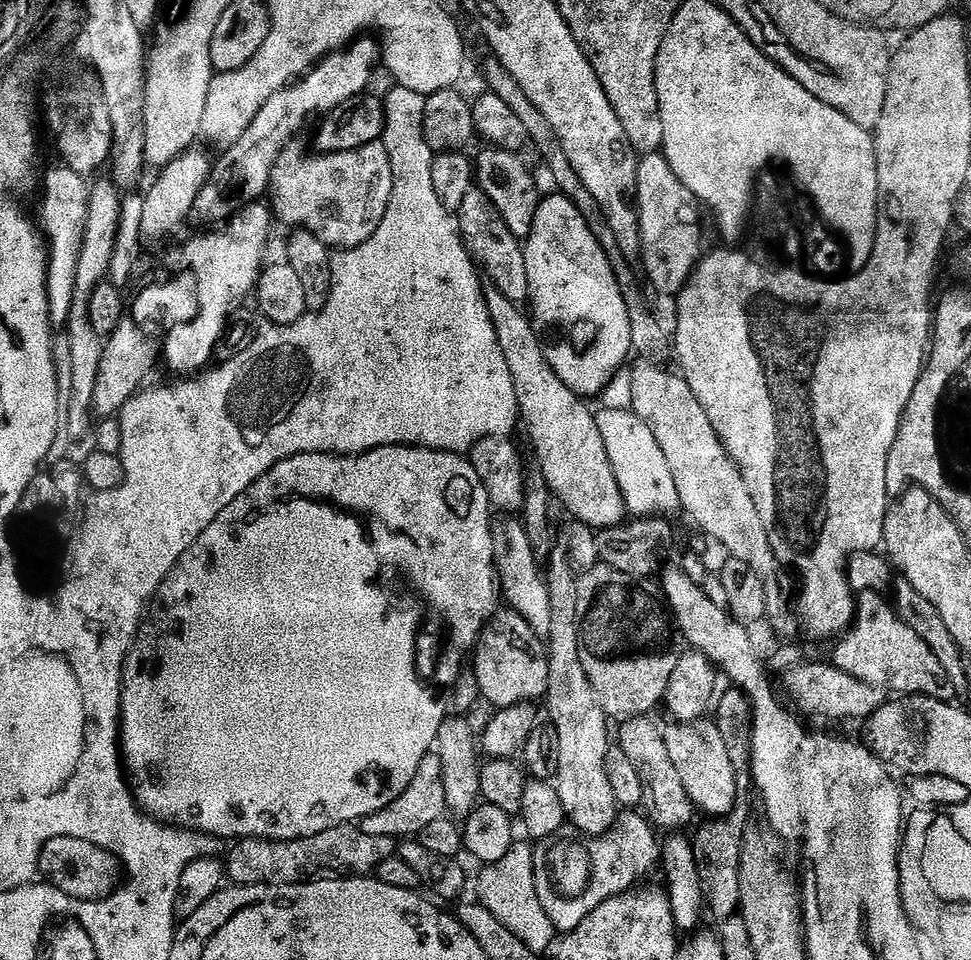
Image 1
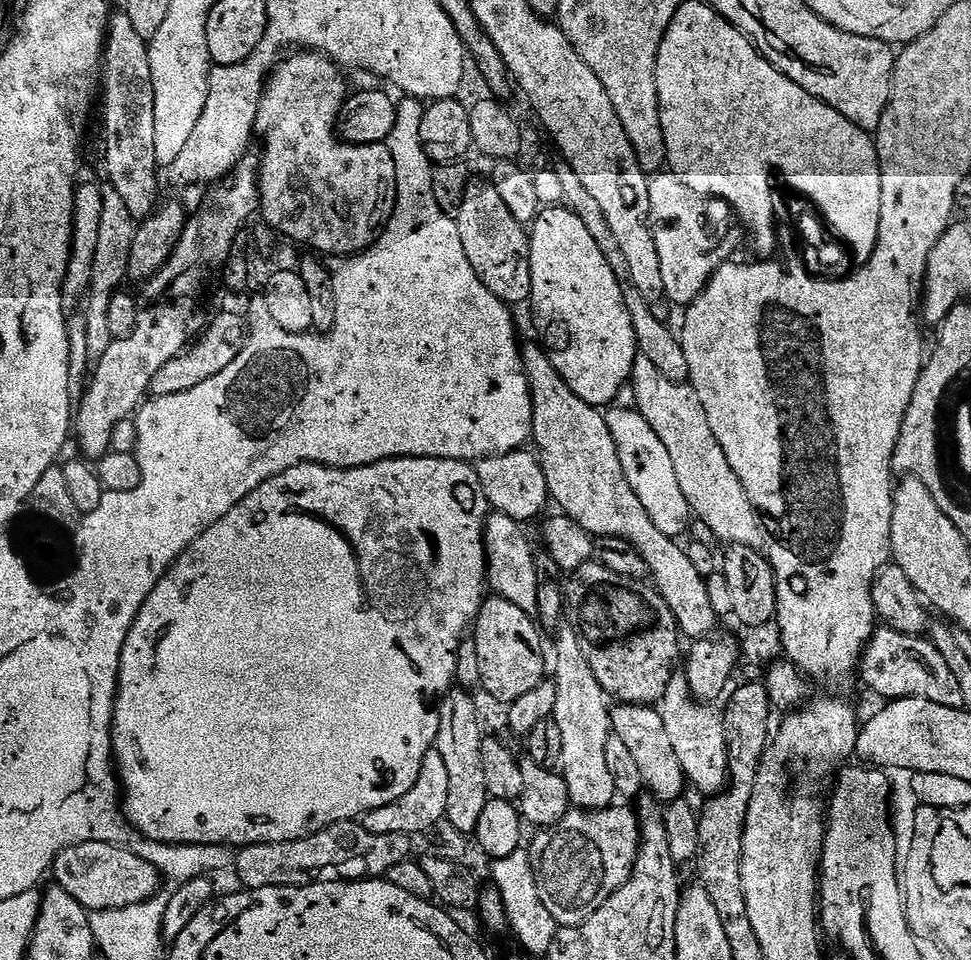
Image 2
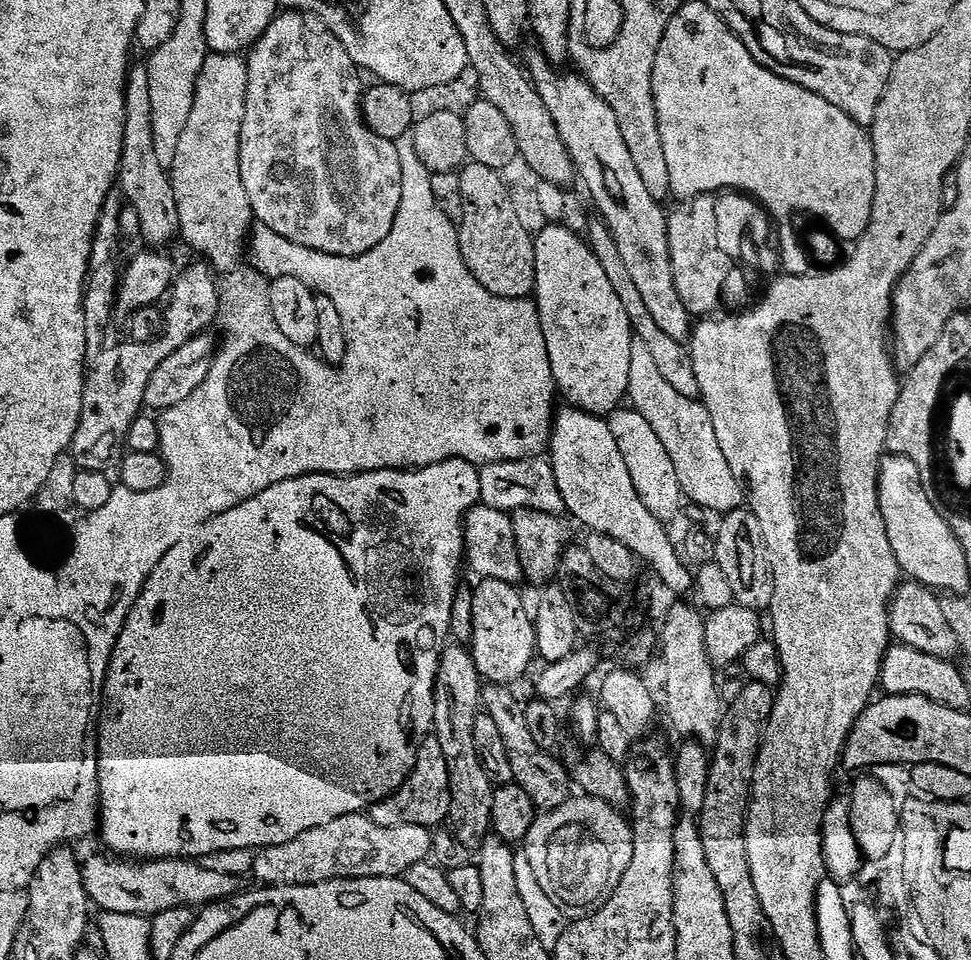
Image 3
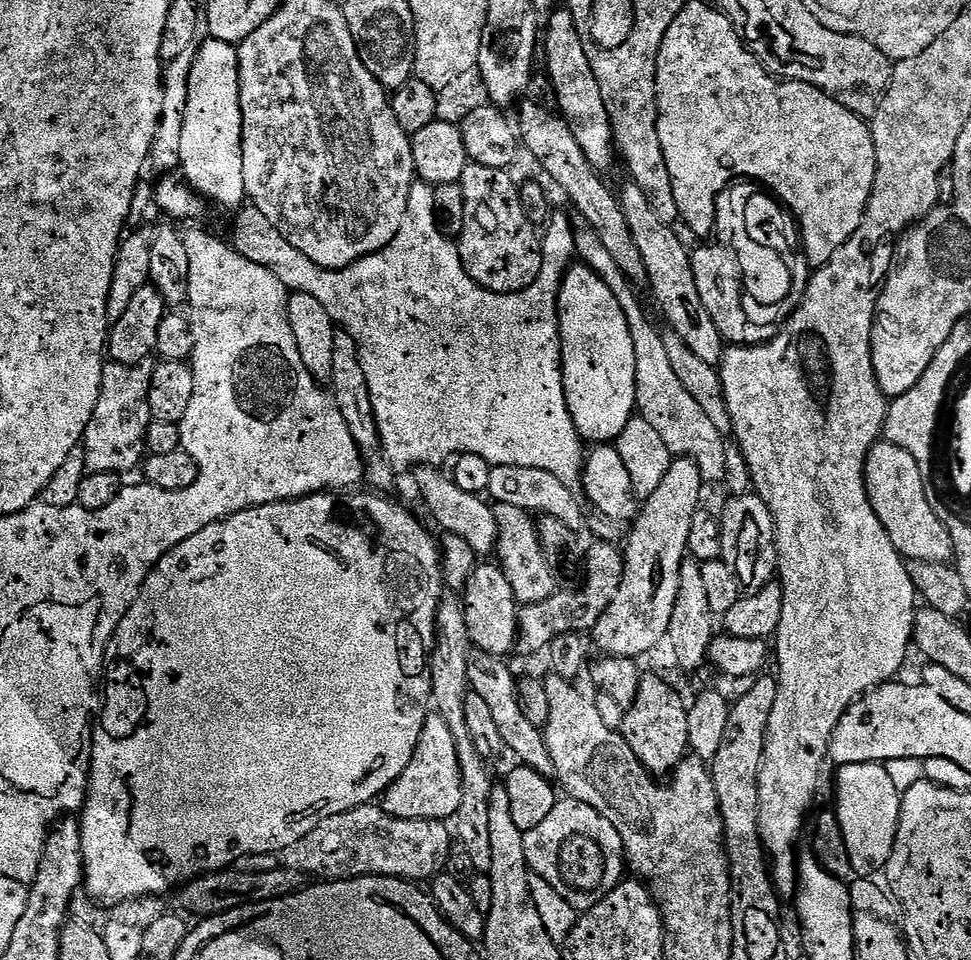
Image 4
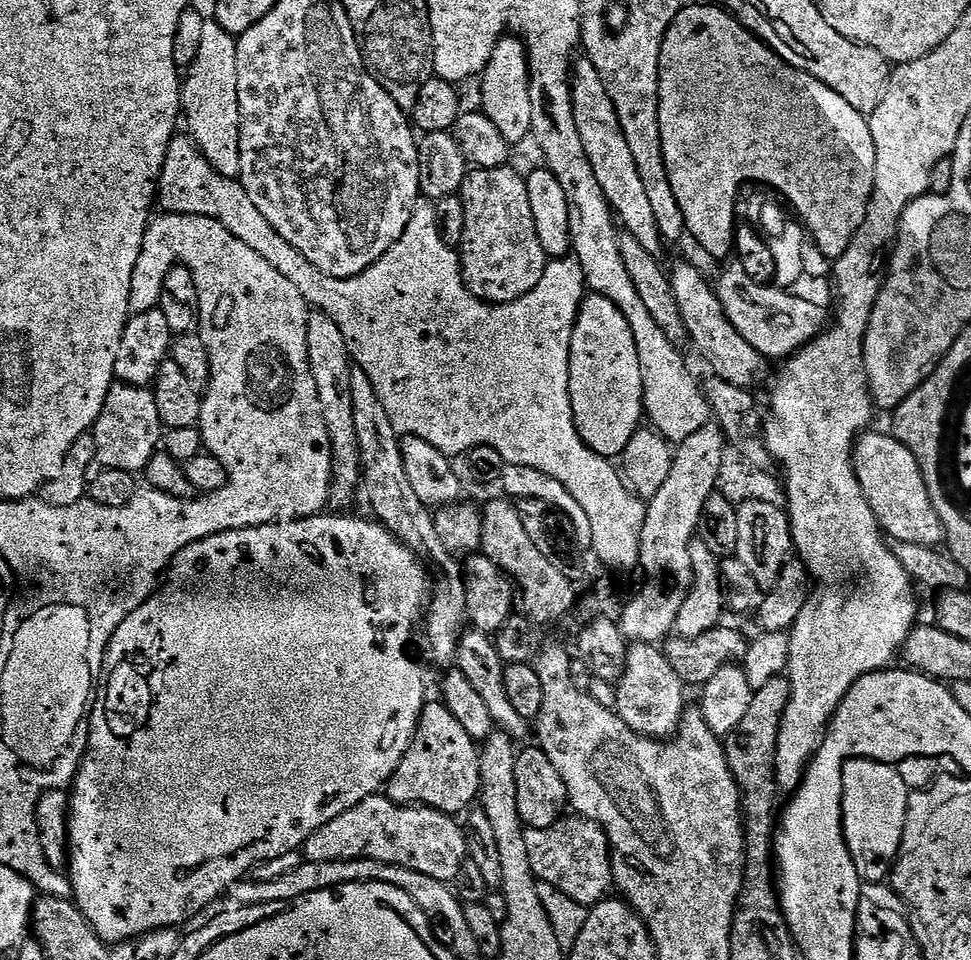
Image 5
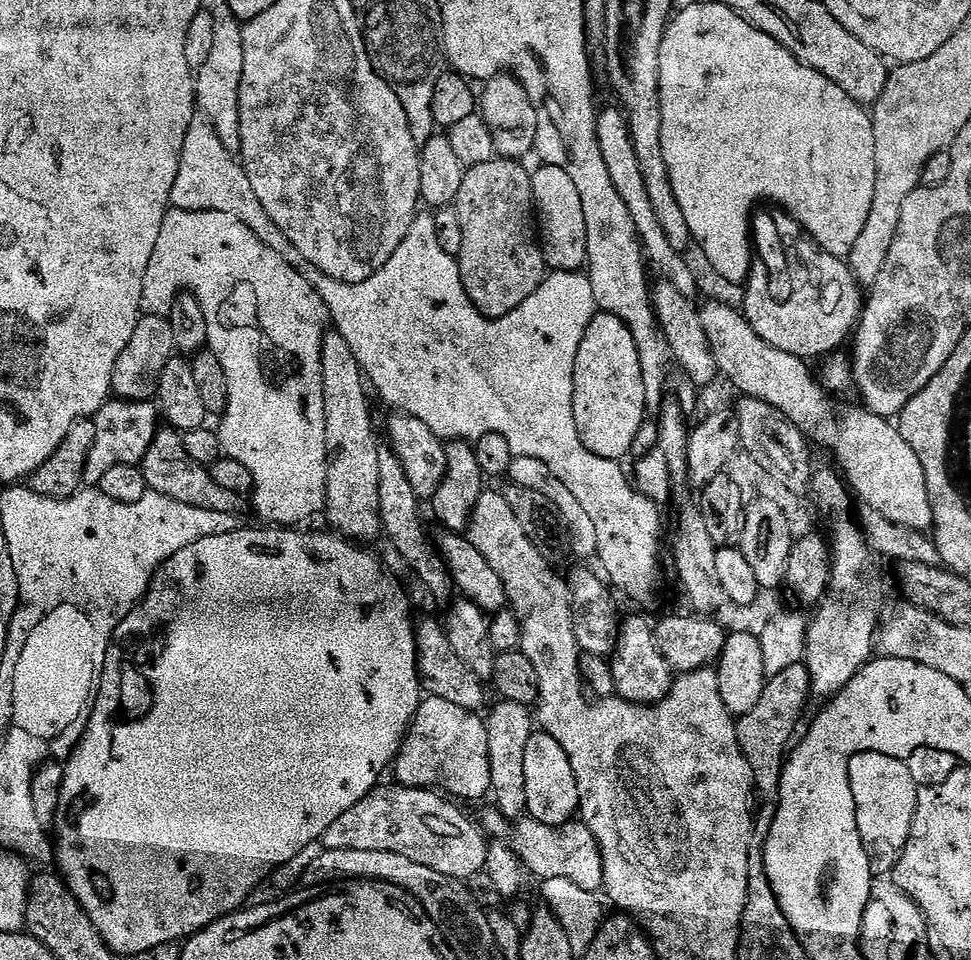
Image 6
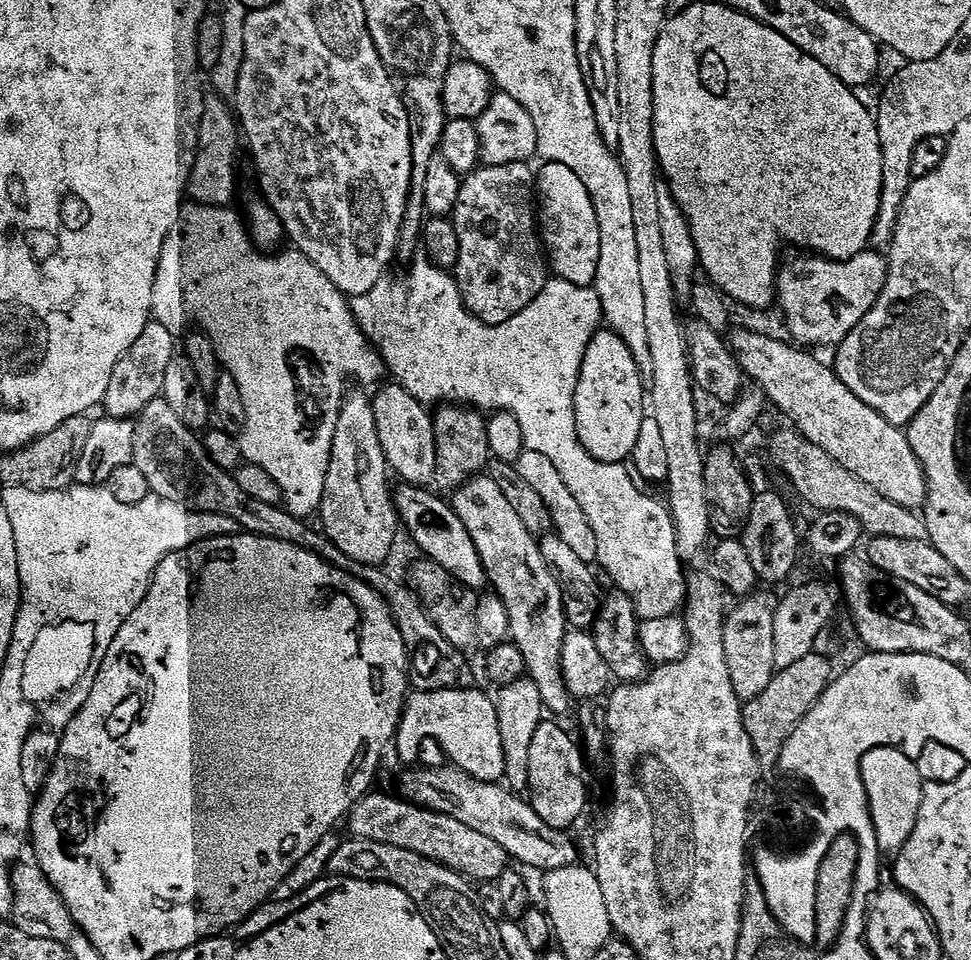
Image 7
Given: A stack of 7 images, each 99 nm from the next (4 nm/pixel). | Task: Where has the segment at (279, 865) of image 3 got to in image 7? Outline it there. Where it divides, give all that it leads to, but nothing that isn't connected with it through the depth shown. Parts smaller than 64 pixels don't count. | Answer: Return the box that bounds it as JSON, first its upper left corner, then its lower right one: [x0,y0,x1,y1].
[346,790,510,881]

